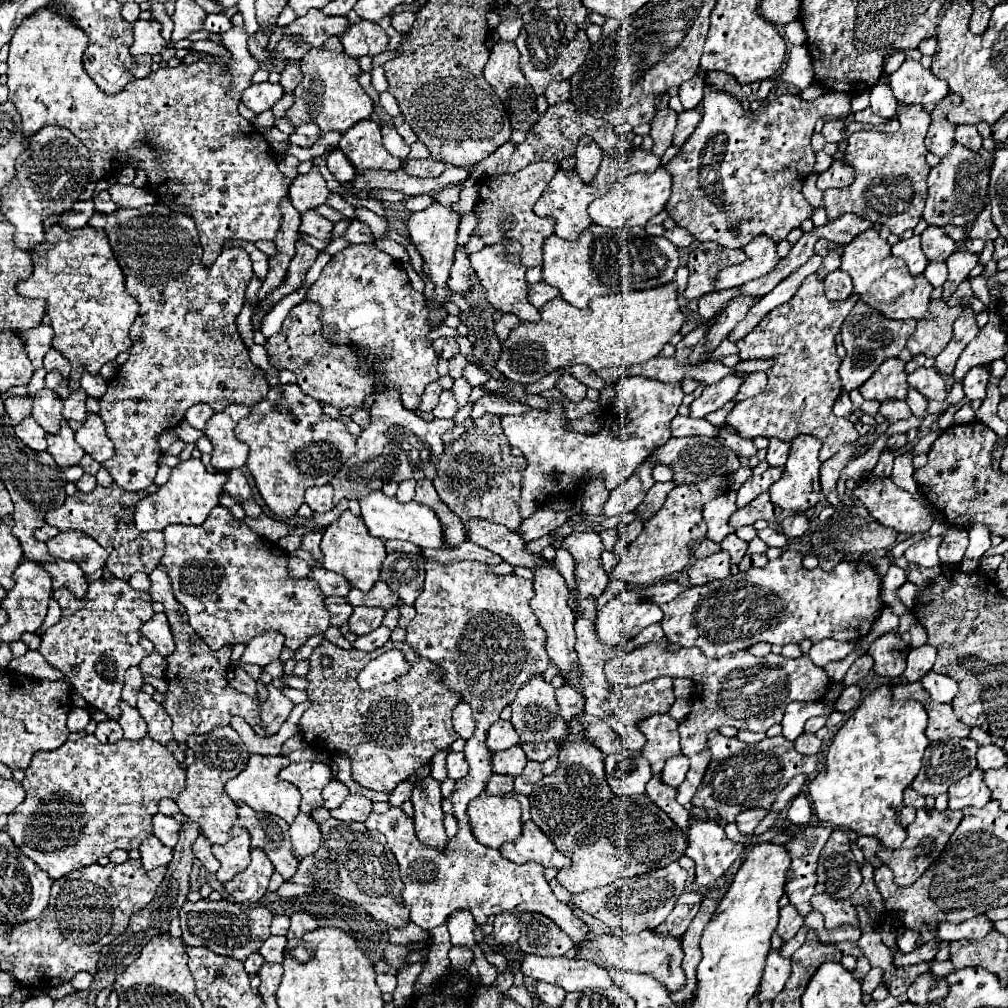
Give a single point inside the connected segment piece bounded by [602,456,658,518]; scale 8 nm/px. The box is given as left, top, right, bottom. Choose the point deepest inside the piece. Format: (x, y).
(624, 499)

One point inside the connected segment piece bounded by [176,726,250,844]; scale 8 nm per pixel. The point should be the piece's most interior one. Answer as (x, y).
(220, 755)

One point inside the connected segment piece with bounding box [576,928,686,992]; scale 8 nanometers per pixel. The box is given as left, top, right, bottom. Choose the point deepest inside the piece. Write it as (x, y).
(660, 955)

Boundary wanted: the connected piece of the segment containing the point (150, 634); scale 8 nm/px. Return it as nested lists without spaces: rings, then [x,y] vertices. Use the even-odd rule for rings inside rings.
[[[158,612],[148,622],[144,622],[140,626],[140,634],[146,636],[162,656],[168,656],[170,650],[174,650],[174,638],[164,612]]]

